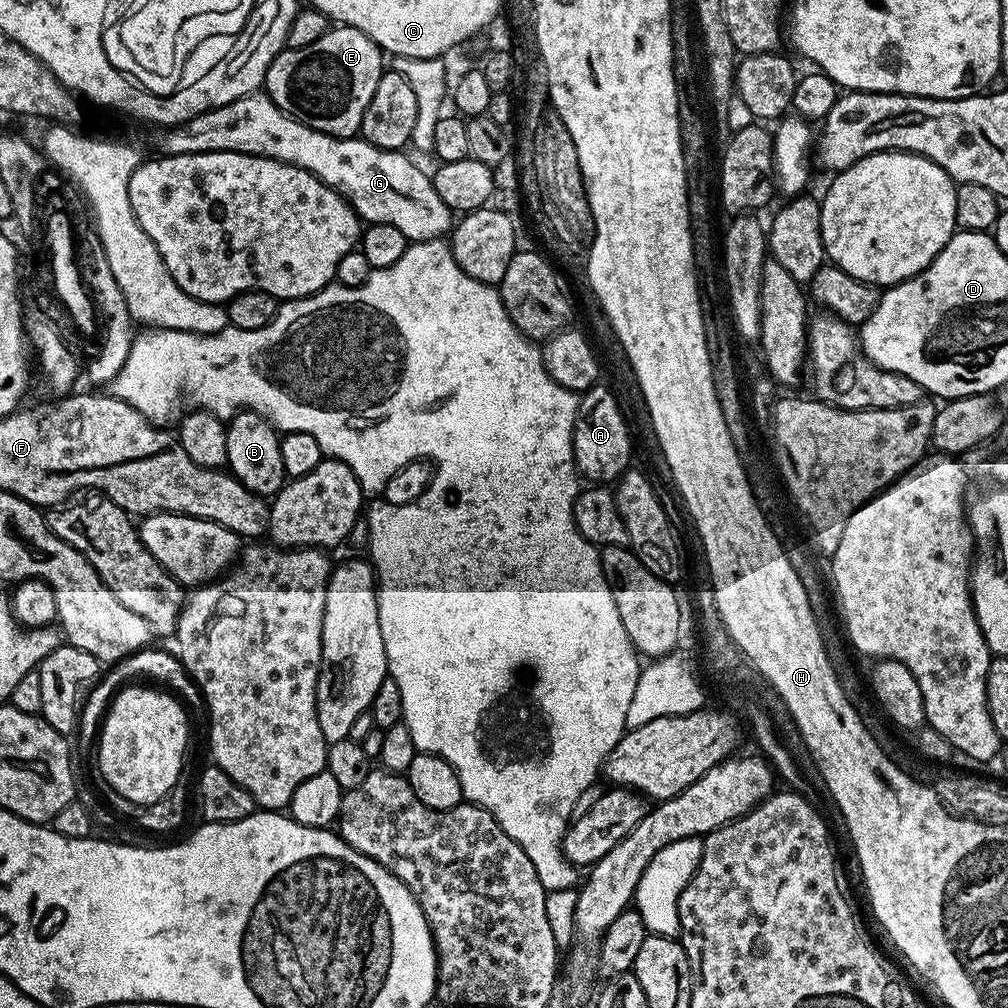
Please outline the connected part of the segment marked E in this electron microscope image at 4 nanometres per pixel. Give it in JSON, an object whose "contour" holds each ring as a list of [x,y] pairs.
{"contour":[[[332,26],[317,40],[310,42],[310,46],[285,47],[283,52],[278,53],[266,70],[262,88],[286,115],[293,116],[298,122],[322,134],[352,138],[359,133],[366,106],[370,106],[370,98],[374,98],[374,90],[378,90],[378,82],[386,71],[383,58],[382,50],[366,34],[356,28]]]}

